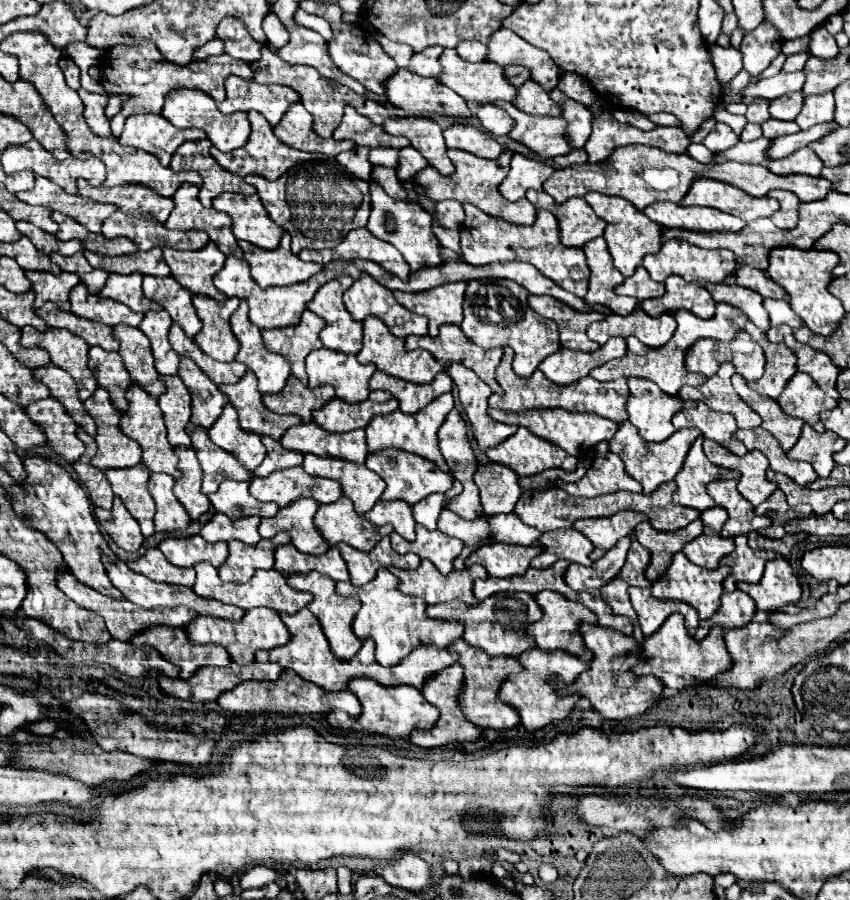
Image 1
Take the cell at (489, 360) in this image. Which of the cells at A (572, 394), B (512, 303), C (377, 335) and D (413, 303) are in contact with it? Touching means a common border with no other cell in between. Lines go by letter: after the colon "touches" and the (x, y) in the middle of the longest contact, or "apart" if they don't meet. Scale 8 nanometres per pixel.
A: touches (495, 377)
B: touches (475, 343)
C: touches (425, 350)
D: touches (440, 326)

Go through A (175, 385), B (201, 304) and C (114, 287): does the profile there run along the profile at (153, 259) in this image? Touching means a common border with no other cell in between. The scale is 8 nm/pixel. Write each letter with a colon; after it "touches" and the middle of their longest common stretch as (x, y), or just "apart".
A: apart
B: apart
C: touches (127, 275)

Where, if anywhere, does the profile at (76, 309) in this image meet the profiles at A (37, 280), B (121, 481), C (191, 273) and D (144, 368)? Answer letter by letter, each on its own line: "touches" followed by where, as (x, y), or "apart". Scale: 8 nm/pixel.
A: touches (68, 295)
B: apart
C: apart
D: touches (125, 324)

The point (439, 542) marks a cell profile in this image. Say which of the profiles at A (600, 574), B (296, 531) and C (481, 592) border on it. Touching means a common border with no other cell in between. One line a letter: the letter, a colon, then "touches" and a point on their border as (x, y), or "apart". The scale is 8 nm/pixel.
A: apart
B: apart
C: apart

